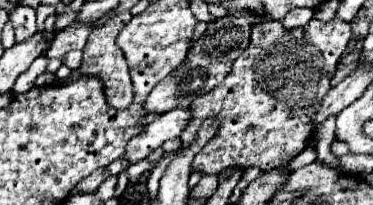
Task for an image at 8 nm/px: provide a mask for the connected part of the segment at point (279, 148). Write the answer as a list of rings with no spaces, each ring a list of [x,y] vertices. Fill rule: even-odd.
[[[339,17],[331,19],[329,23],[323,23],[319,19],[311,19],[307,25],[297,29],[285,29],[279,21],[257,21],[251,31],[251,43],[249,47],[235,59],[231,73],[225,77],[221,85],[217,85],[213,91],[199,95],[193,105],[191,113],[193,119],[183,131],[183,147],[189,147],[197,127],[209,117],[217,117],[221,121],[219,133],[197,153],[193,161],[193,169],[201,169],[203,175],[215,173],[239,165],[239,167],[259,167],[263,171],[277,169],[283,161],[297,155],[305,149],[305,141],[313,135],[313,113],[321,107],[321,101],[325,93],[331,89],[331,77],[335,75],[337,63],[341,55],[347,49],[347,43],[351,39],[351,25],[347,21],[341,21]]]

